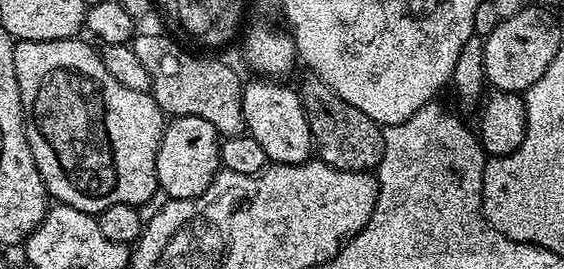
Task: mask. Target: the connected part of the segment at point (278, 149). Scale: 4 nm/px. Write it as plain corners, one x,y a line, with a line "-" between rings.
252,78
252,81
244,84
242,114
247,135
258,138
273,165
302,164
314,152
300,93
295,87
292,88
287,88
284,82
269,82
264,78

